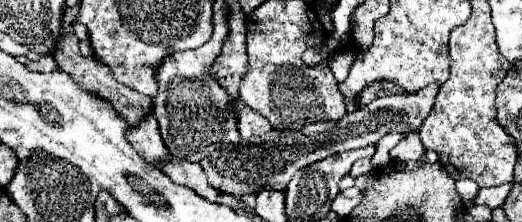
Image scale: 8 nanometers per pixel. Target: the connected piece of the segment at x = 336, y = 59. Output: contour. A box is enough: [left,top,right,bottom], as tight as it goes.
[329,52,355,84]

